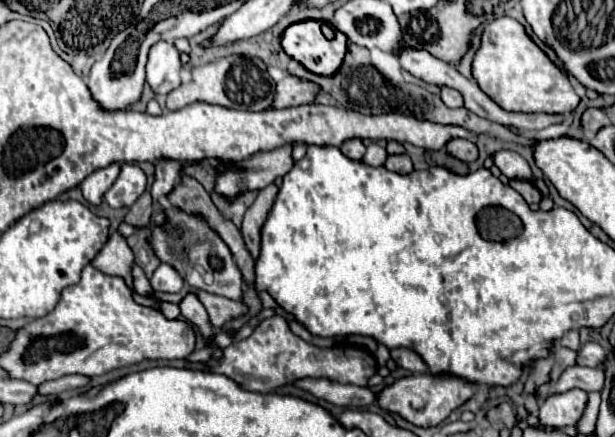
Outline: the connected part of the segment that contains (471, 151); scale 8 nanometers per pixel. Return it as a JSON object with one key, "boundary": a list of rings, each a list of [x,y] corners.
{"boundary":[[[454,138],[454,140],[450,140],[450,142],[446,144],[446,150],[448,150],[454,158],[458,158],[458,160],[462,160],[462,162],[474,162],[474,160],[478,158],[478,148],[476,148],[476,144],[474,144],[472,140]]]}

